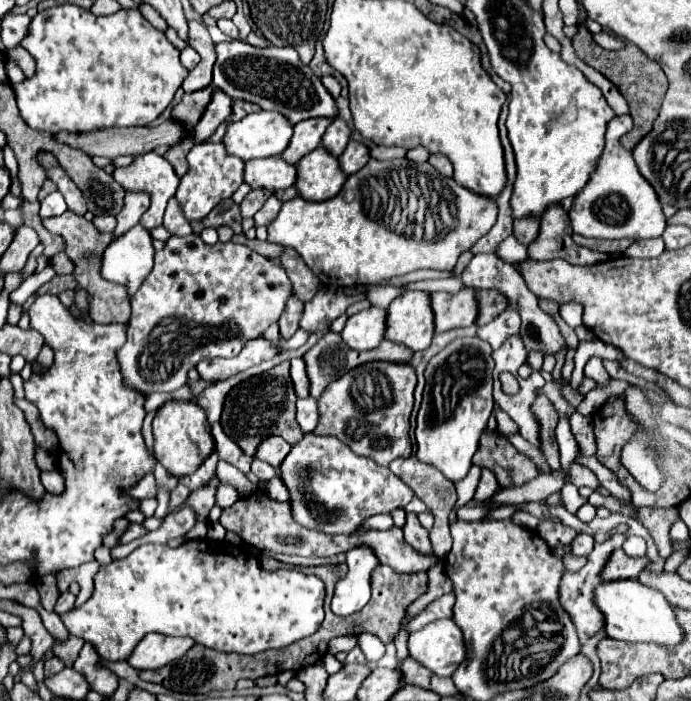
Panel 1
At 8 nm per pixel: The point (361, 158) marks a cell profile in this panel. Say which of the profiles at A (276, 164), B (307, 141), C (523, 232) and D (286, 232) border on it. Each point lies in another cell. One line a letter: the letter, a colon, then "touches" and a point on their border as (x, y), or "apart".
A: apart
B: apart
C: apart
D: touches (360, 169)

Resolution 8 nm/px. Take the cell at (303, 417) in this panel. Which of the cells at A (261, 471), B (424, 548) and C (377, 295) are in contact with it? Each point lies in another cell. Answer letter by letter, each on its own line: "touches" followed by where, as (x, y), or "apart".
A: apart
B: apart
C: apart

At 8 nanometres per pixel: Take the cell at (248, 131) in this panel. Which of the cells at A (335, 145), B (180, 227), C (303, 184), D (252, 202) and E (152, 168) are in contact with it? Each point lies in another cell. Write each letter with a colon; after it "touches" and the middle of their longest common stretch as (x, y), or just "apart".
A: apart
B: apart
C: apart
D: apart
E: apart

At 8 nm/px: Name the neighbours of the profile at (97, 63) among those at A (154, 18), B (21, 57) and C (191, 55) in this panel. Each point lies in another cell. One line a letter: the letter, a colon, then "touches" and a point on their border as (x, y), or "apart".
A: touches (149, 22)
B: touches (33, 59)
C: touches (181, 62)

